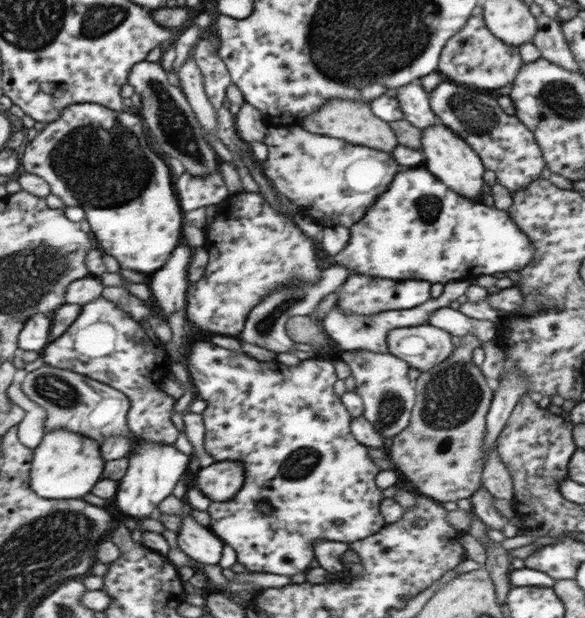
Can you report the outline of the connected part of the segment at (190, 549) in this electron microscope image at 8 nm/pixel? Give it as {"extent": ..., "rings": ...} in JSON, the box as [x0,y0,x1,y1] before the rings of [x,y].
{"extent":[176,505,223,565],"rings":[[[183,505],[181,513],[181,529],[176,534],[176,544],[188,558],[205,565],[217,565],[221,559],[223,543],[209,533],[205,526],[197,525],[189,514],[190,505]]]}

